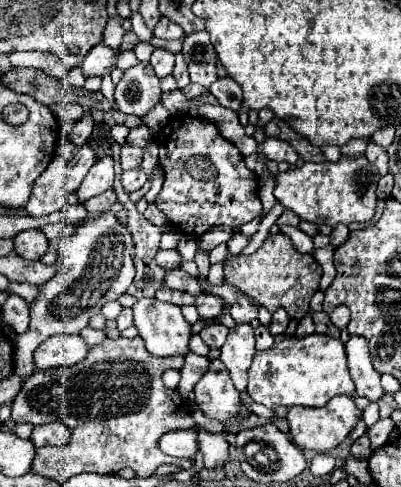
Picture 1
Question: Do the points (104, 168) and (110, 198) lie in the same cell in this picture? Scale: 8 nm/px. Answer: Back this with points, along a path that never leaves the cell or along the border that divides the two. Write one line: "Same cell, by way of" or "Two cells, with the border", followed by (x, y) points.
Two cells, with the border (84, 205), (90, 198), (93, 198), (94, 196), (99, 196), (100, 194), (103, 194), (104, 192), (113, 189)

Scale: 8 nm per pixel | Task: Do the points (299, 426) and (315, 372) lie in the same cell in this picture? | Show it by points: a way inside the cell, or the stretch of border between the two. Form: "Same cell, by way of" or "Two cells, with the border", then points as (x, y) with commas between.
Two cells, with the border (288, 408), (293, 408), (294, 406), (303, 406), (306, 408), (318, 409), (322, 406), (325, 406), (332, 398), (335, 398), (336, 396), (355, 396)

